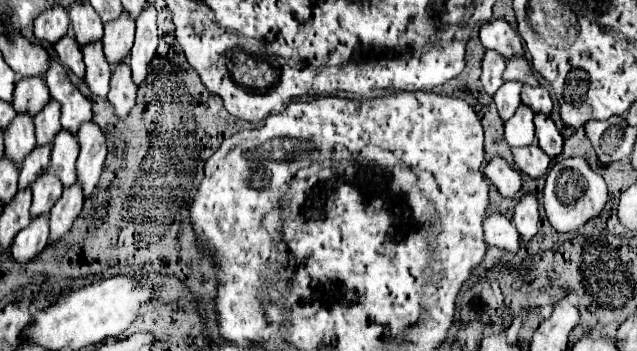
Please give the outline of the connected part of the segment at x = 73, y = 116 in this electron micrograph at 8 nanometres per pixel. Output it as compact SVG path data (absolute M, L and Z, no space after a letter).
M52 62L52 68L46 76L46 86L50 90L50 96L62 106L62 128L76 136L80 126L92 120L90 100L72 86L66 70L58 62Z

